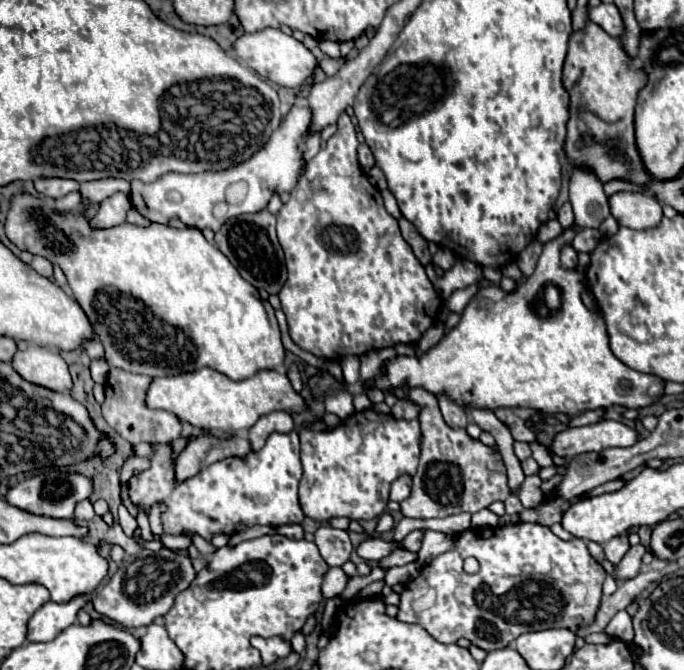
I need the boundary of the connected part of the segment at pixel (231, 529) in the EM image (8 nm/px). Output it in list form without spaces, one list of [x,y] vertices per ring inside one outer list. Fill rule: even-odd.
[[[296,430],[280,434],[272,432],[260,450],[252,450],[244,458],[240,456],[230,456],[220,462],[210,464],[208,468],[200,470],[196,476],[178,480],[174,474],[174,460],[172,460],[172,446],[170,444],[152,444],[152,458],[150,458],[150,468],[138,472],[128,480],[128,498],[130,502],[138,508],[144,510],[146,514],[154,504],[162,506],[162,530],[164,534],[198,534],[204,540],[212,540],[216,534],[234,534],[236,526],[242,524],[244,528],[252,528],[256,524],[262,526],[284,526],[284,524],[300,524],[304,520],[304,512],[298,504],[298,482],[302,478],[302,466],[300,466],[300,442]]]

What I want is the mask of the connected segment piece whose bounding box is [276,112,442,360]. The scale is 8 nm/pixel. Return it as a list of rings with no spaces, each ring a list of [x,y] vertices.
[[[344,112],[338,118],[338,130],[336,134],[322,146],[322,150],[306,164],[302,178],[298,180],[296,188],[290,192],[290,200],[280,208],[278,212],[278,240],[284,248],[286,254],[286,266],[288,266],[288,280],[280,292],[280,302],[282,302],[282,312],[286,314],[288,320],[288,328],[290,328],[290,336],[294,340],[296,346],[300,346],[306,352],[312,352],[314,356],[326,358],[326,360],[340,360],[344,356],[356,354],[362,356],[370,350],[382,350],[386,346],[396,346],[396,344],[416,344],[422,334],[432,326],[434,318],[438,316],[440,308],[442,308],[442,298],[436,294],[436,288],[432,286],[430,278],[424,272],[424,266],[418,262],[418,258],[414,256],[410,244],[402,238],[400,234],[400,226],[398,220],[392,218],[384,204],[382,204],[382,196],[380,192],[368,182],[368,176],[362,172],[360,164],[358,164],[358,138],[356,138],[356,130],[352,120],[348,118],[348,114]]]

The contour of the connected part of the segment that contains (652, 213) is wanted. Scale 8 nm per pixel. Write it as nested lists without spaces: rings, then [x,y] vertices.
[[[618,192],[610,198],[612,216],[618,220],[620,226],[628,226],[634,230],[654,228],[664,218],[662,204],[646,196],[642,192]]]

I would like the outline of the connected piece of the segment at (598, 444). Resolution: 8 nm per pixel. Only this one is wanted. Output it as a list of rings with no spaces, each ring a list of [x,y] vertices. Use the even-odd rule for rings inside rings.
[[[602,420],[590,426],[582,428],[568,428],[566,432],[560,432],[550,446],[552,454],[572,458],[576,454],[584,452],[598,452],[614,446],[632,446],[638,442],[638,432],[624,424],[614,420]]]

